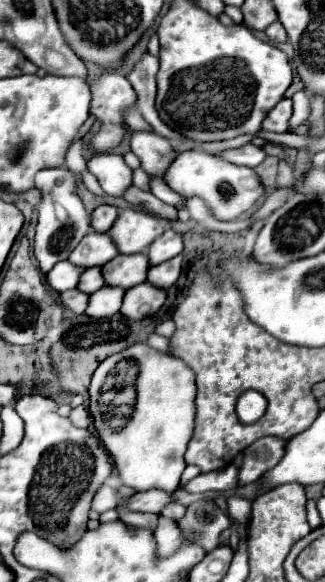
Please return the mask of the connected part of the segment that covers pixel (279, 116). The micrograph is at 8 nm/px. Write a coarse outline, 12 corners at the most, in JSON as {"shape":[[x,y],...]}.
{"shape":[[282,98],[266,116],[262,128],[288,132],[292,100]]}

